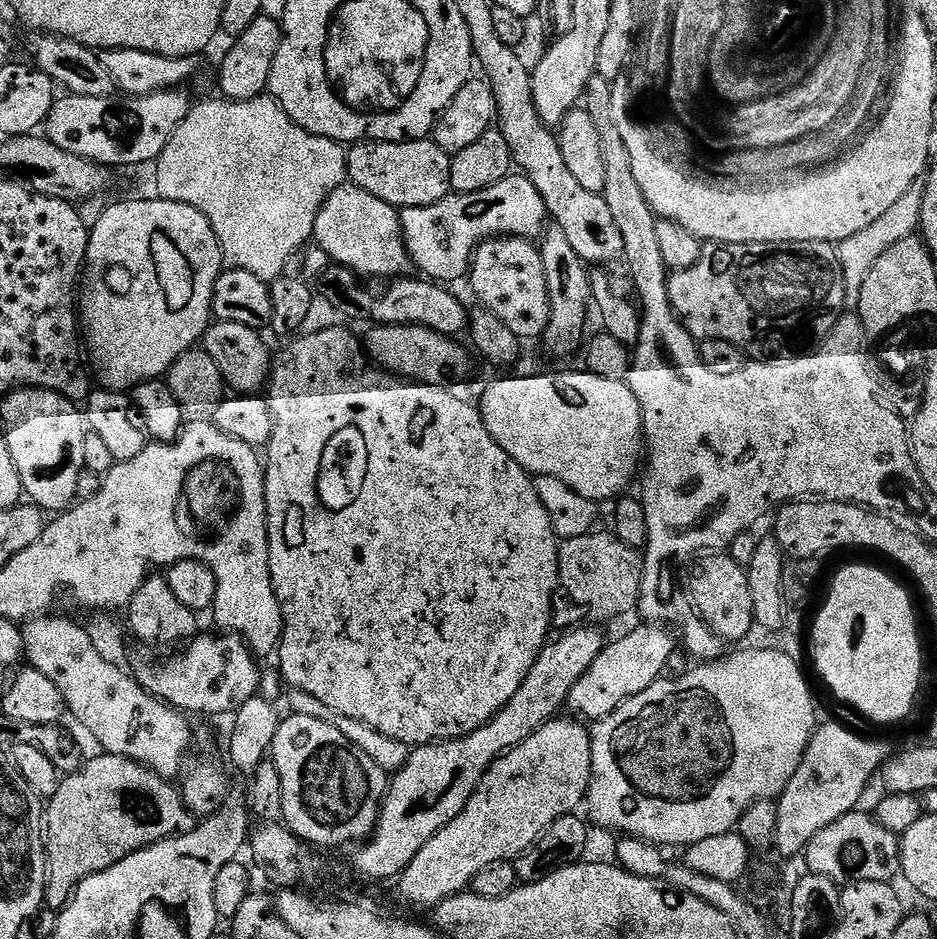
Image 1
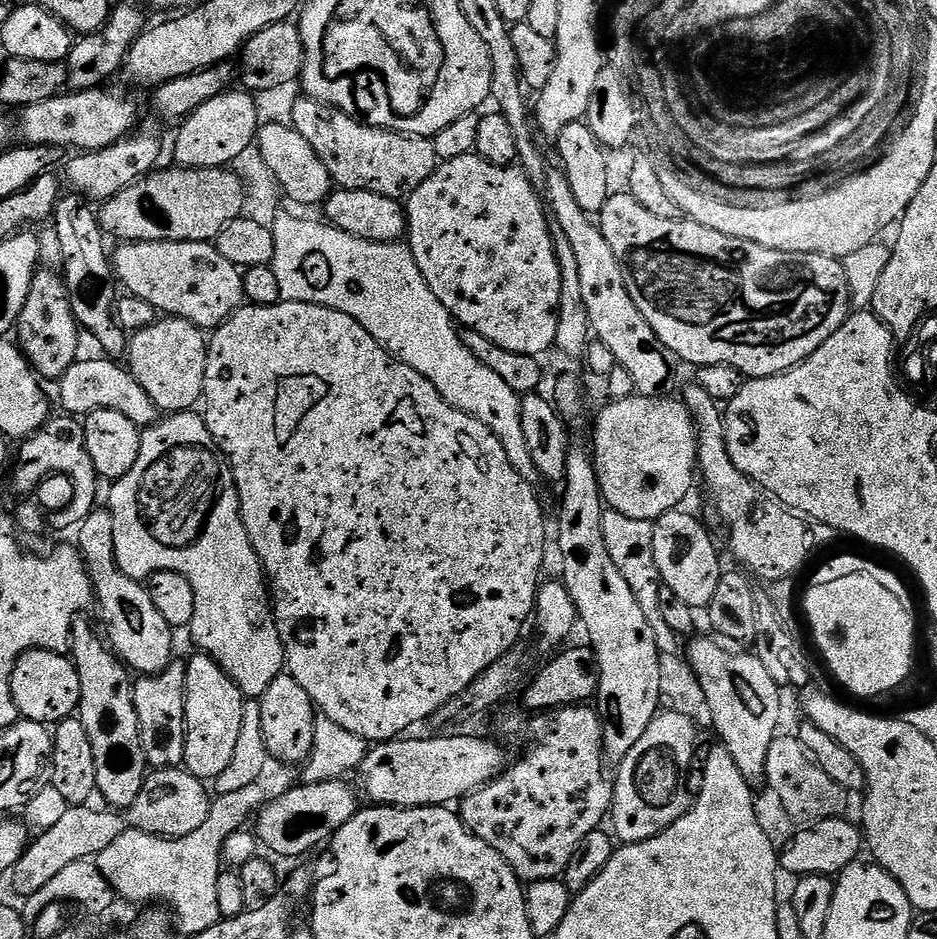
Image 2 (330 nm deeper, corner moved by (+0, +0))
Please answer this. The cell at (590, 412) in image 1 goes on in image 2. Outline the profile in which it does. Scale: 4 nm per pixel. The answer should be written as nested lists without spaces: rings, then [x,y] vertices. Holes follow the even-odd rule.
[[[639,394],[612,400],[596,416],[596,429],[590,432],[590,447],[596,461],[600,495],[605,505],[628,518],[655,522],[659,516],[679,509],[692,492],[692,479],[698,476],[696,423],[683,399],[675,395],[644,397]]]

